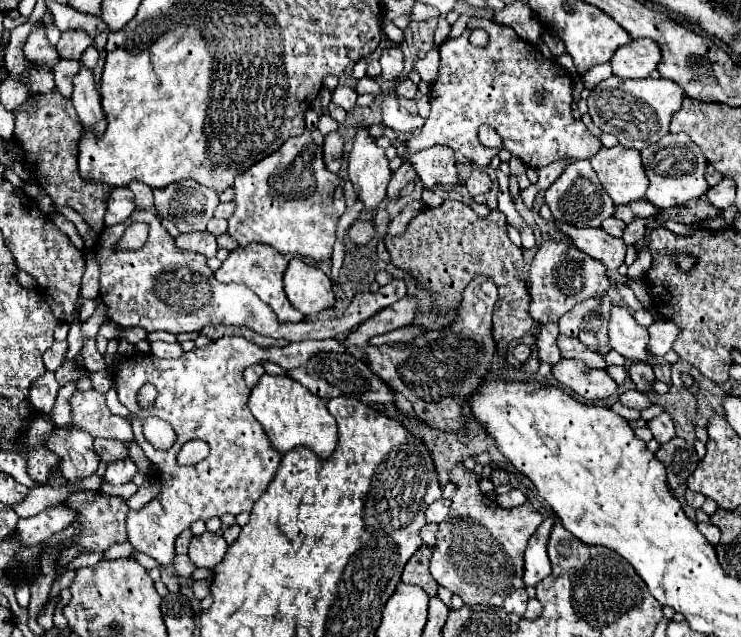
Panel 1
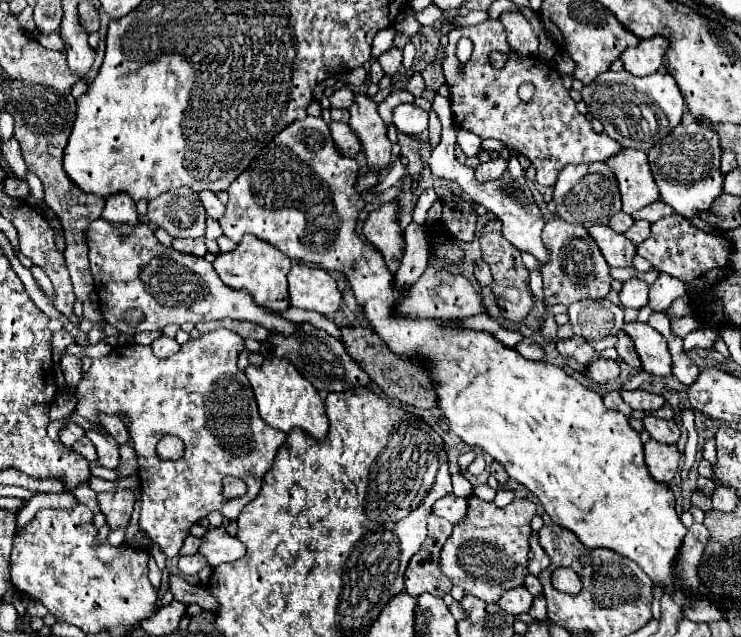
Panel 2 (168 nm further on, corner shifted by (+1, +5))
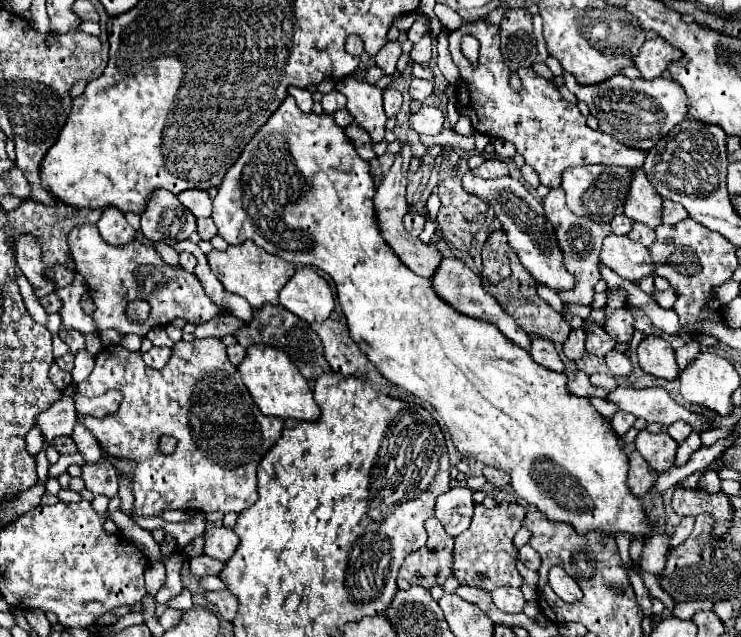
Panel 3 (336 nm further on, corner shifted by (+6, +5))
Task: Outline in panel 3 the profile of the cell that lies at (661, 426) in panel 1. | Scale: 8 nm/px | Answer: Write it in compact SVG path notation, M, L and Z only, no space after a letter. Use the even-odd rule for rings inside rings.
M640 430L636 436L636 450L646 458L646 462L656 470L664 472L674 466L678 442L670 438L666 432L652 434L648 430Z

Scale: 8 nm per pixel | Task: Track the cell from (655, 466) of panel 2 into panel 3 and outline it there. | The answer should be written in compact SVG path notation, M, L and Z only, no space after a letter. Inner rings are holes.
M638 450L630 452L630 472L628 472L628 486L632 488L634 494L642 496L646 492L650 492L650 488L654 486L654 482L658 480L656 470L652 470L648 466L648 462L644 462L642 454Z

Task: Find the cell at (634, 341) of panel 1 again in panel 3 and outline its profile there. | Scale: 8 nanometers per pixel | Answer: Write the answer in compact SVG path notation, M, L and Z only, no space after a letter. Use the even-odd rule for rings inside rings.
M646 334L640 340L636 354L638 354L638 364L644 372L648 372L656 378L664 378L664 380L678 378L674 350L664 338Z

